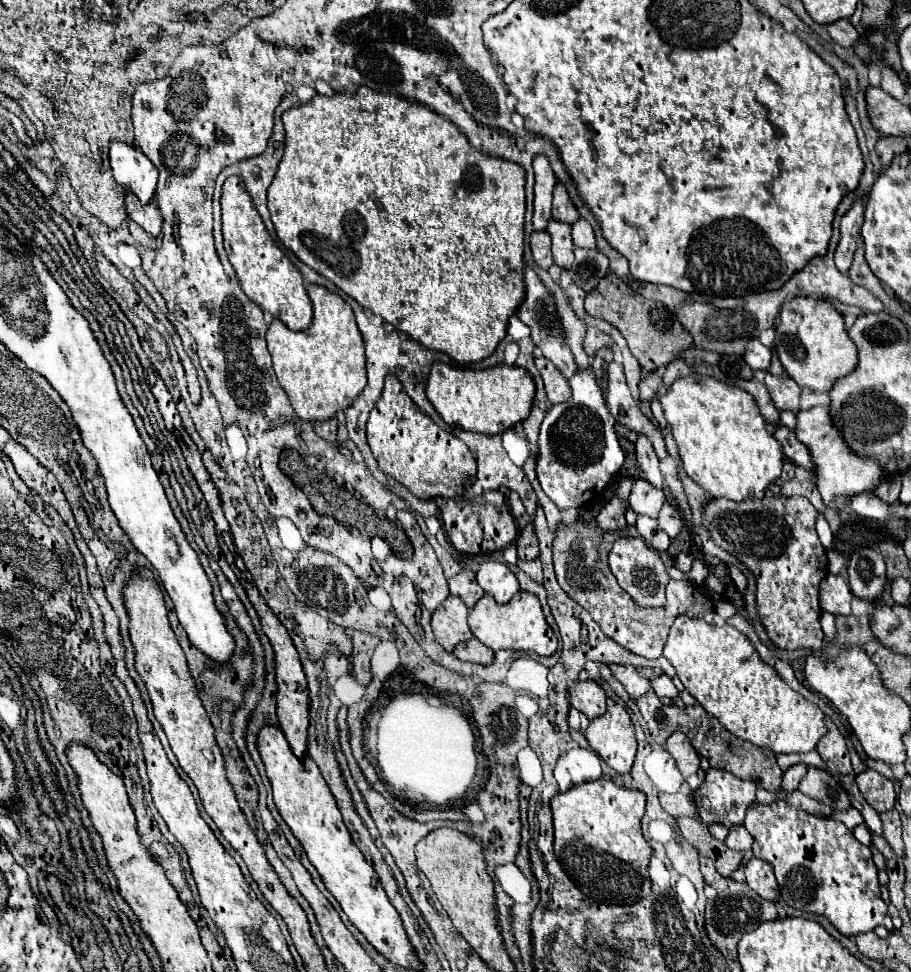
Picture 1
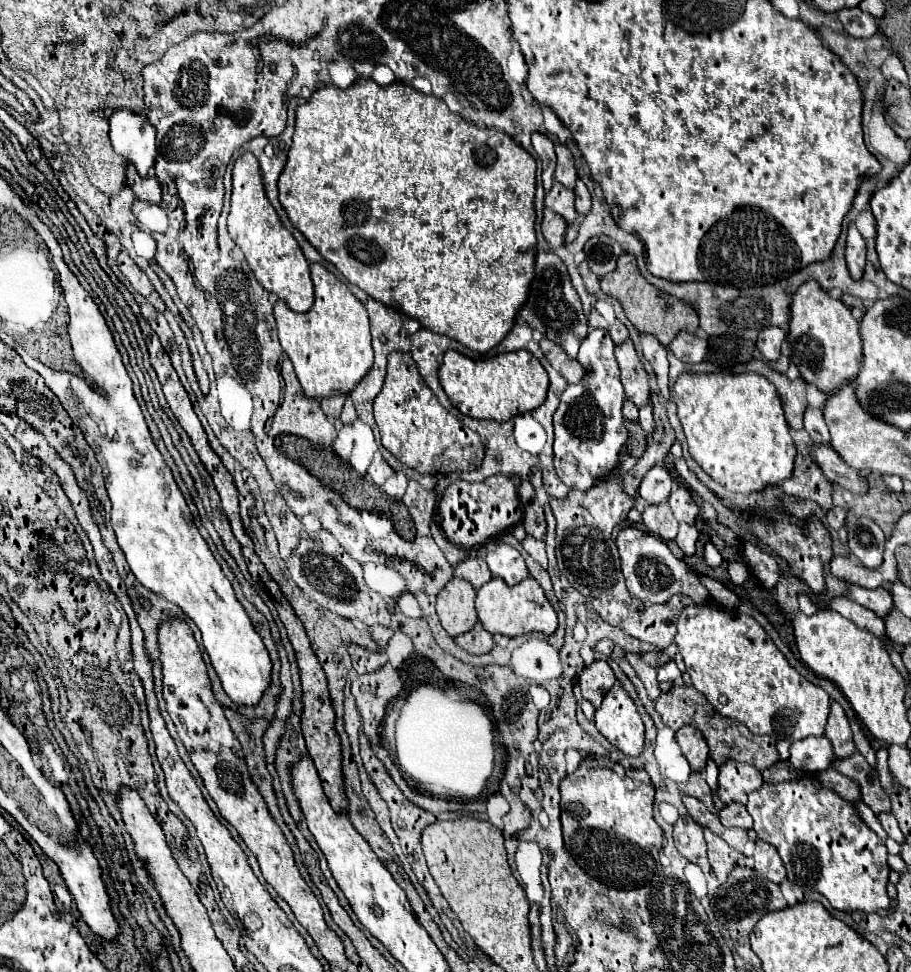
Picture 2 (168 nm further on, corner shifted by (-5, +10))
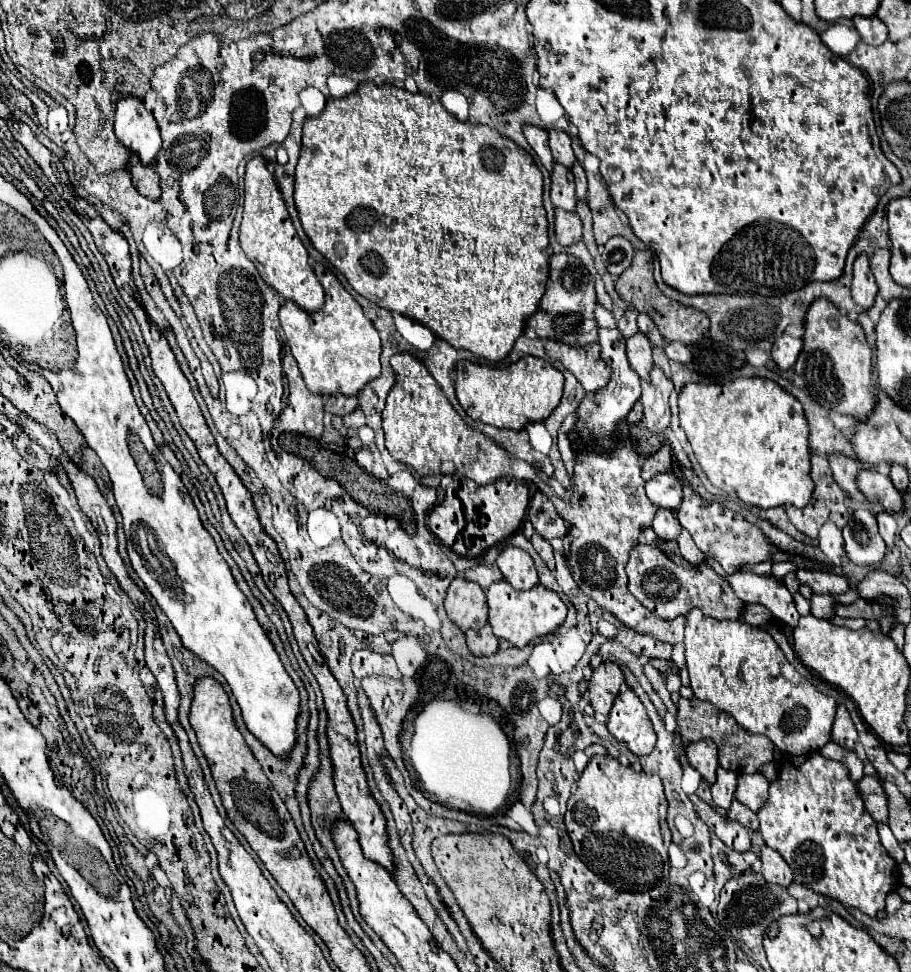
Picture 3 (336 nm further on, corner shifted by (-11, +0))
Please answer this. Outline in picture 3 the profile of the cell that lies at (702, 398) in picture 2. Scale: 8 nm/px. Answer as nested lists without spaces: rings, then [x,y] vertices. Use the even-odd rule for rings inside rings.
[[[738,377],[722,384],[688,383],[678,395],[678,409],[682,429],[686,431],[692,451],[712,485],[728,495],[736,493],[744,503],[762,509],[778,505],[808,505],[814,491],[814,483],[810,479],[808,421],[804,419],[802,403],[784,391],[776,381],[764,377]]]

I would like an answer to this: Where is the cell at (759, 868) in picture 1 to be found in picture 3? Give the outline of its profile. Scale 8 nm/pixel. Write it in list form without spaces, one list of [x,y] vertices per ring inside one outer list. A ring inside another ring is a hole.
[[[762,847],[760,861],[762,861],[762,875],[768,883],[778,883],[782,887],[788,887],[792,883],[792,869],[778,851],[770,847]]]

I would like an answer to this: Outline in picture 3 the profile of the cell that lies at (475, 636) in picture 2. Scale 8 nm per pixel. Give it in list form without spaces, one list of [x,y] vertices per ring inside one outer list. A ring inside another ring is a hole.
[[[484,625],[482,629],[466,631],[466,643],[474,655],[492,655],[498,651],[498,639],[492,633],[490,625]]]

